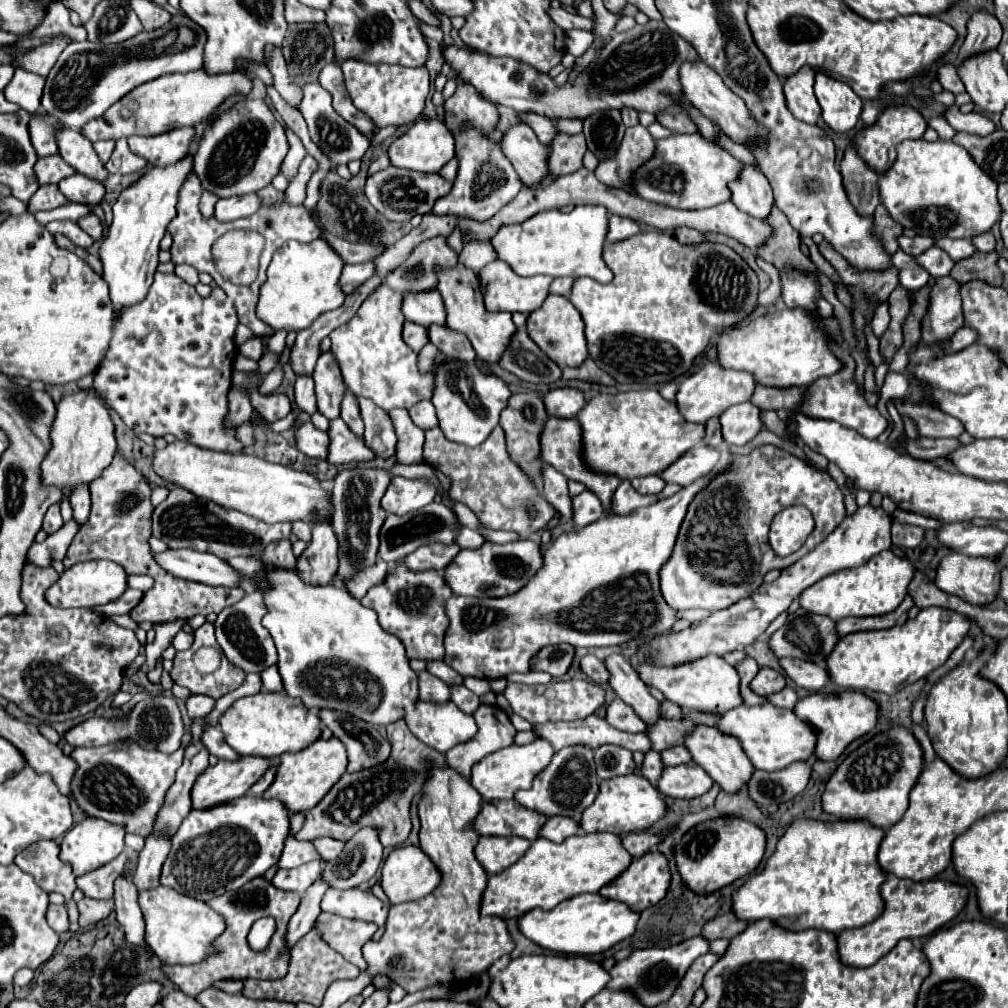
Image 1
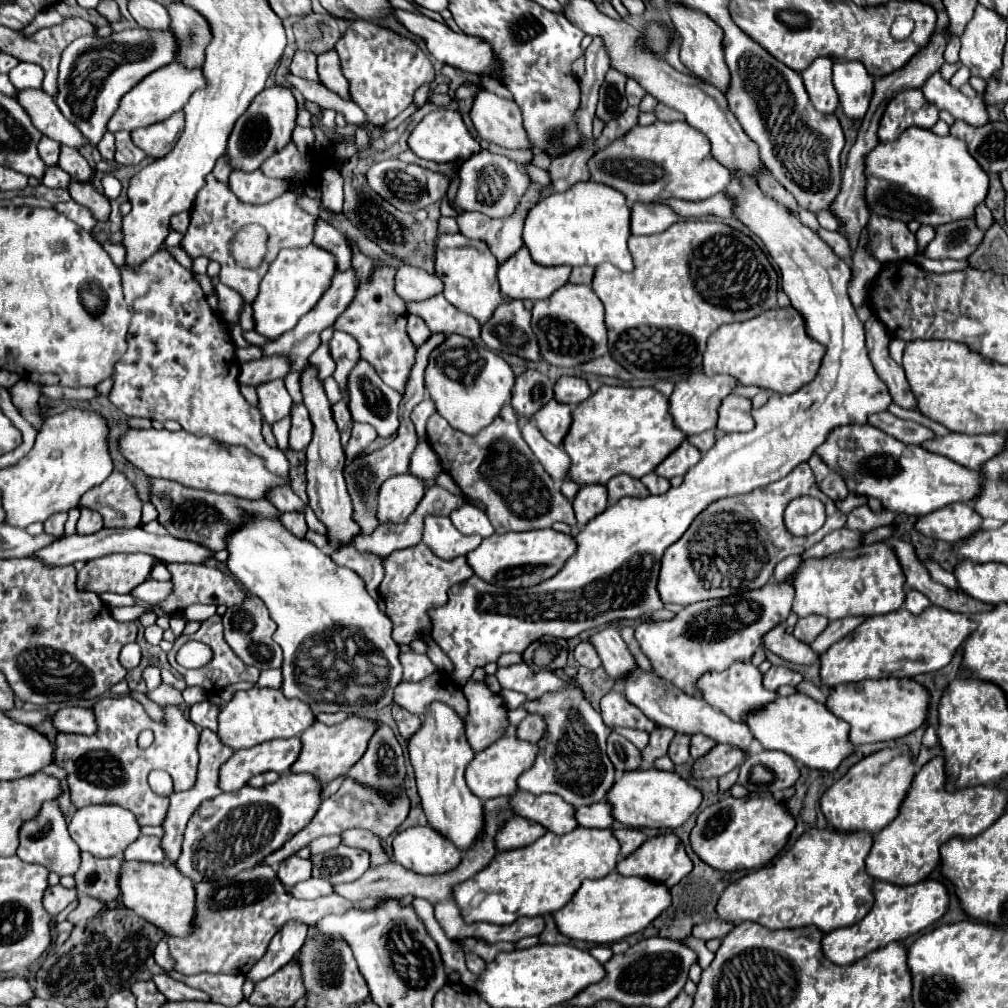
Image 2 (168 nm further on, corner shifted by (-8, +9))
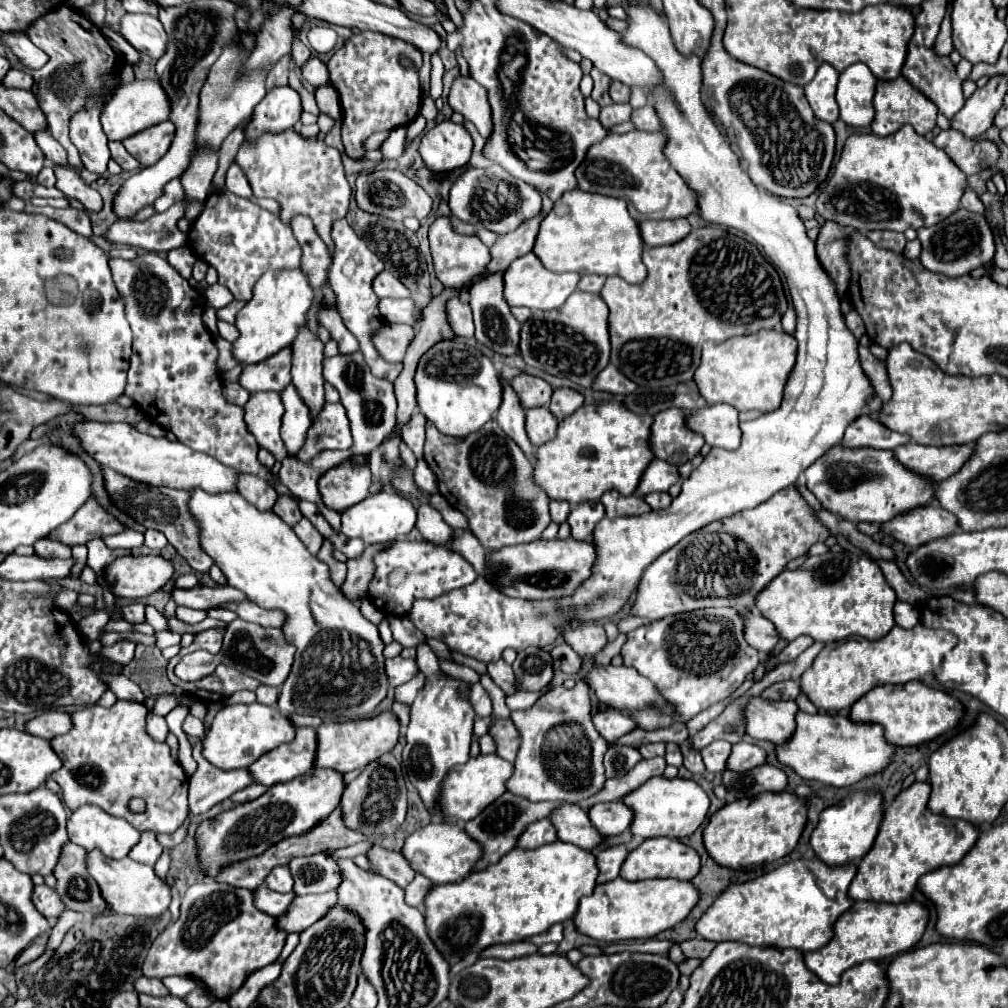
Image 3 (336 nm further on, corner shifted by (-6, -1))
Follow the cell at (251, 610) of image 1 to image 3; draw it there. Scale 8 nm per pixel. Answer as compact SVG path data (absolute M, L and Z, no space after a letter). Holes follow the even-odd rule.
M235 619L225 629L223 647L217 653L217 659L219 659L219 663L235 667L237 671L257 679L263 685L279 687L289 675L289 667L293 663L293 653L295 653L293 645L289 645L289 643L285 643L285 639L281 639L279 629L265 629L257 623Z

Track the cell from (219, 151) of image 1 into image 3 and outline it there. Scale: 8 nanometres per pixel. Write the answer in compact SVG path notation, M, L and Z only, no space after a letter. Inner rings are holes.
M275 87L255 107L245 127L245 139L257 141L261 135L277 135L291 129L301 117L301 97L291 87Z

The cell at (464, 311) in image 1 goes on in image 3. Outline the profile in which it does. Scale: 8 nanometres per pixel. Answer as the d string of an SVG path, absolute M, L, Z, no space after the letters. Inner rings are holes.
M439 217L429 227L429 243L431 243L435 275L443 283L443 287L455 289L455 291L469 291L471 285L475 283L475 279L487 273L487 265L491 261L489 247L483 245L481 239L475 235L457 235L451 227L449 217Z

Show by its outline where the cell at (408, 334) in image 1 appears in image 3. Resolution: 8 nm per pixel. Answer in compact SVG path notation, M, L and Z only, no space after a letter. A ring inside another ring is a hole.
M387 323L379 335L375 335L375 347L381 357L389 361L403 361L409 345L415 339L415 329L409 325L391 325Z

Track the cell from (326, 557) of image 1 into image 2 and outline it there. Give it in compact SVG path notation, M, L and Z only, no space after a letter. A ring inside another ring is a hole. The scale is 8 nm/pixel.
M309 365L305 371L301 371L301 393L303 393L303 405L307 407L313 423L313 439L307 445L307 495L309 495L309 505L315 511L315 515L327 525L329 529L329 541L331 547L339 547L341 543L351 543L351 539L359 533L359 525L353 521L351 513L351 499L345 489L345 479L343 479L343 469L345 469L345 453L339 443L339 431L333 421L331 413L331 403L325 395L323 381L317 377L317 369Z

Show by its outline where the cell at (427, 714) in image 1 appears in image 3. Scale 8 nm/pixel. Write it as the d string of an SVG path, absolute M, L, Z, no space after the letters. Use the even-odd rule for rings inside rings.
M417 673L409 683L403 683L395 689L395 701L397 703L405 703L405 705L411 705L415 695L425 687L427 683L427 677L423 673Z

